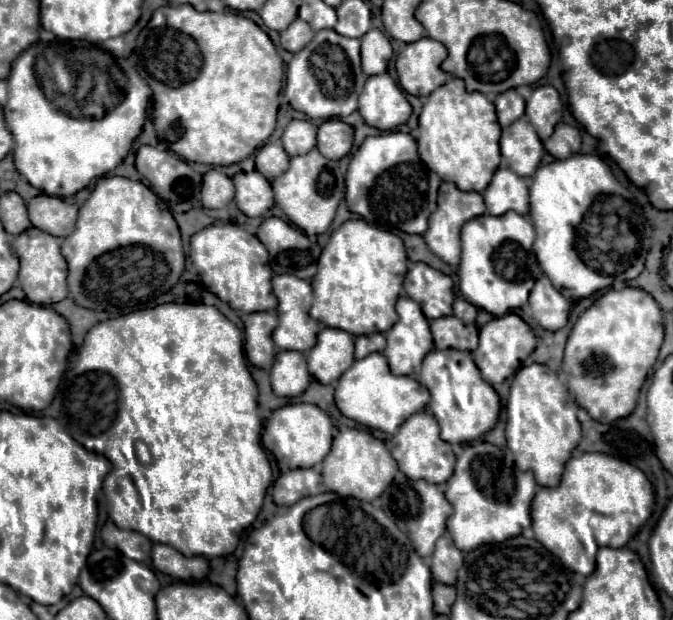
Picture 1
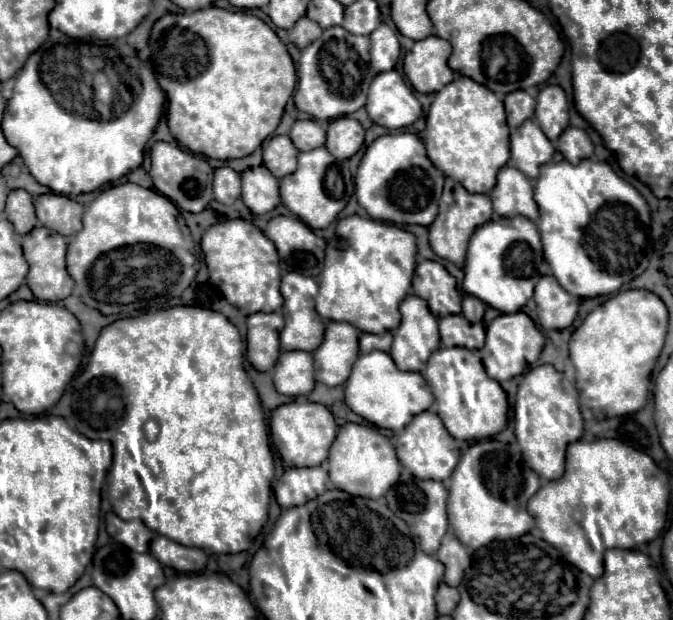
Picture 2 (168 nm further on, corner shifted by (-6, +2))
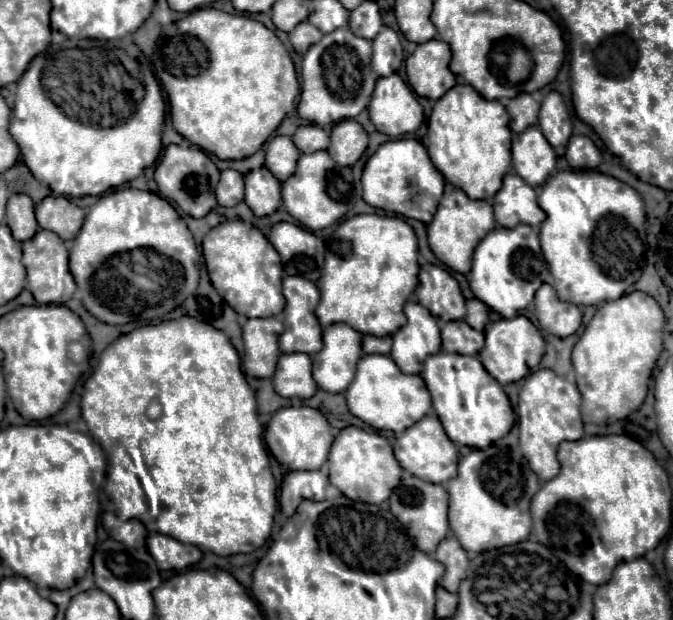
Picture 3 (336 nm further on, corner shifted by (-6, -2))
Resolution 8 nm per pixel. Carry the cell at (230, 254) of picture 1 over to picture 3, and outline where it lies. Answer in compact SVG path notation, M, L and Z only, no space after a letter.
M242 220L222 222L204 236L202 252L212 286L238 314L248 318L268 318L278 316L284 310L284 267L274 246L258 228Z

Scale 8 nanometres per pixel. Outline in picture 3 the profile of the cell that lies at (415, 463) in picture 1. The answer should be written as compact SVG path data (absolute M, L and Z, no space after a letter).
M426 416L416 426L410 426L394 444L396 460L404 470L432 484L442 484L456 476L458 466L458 446L446 436L440 420L436 416Z

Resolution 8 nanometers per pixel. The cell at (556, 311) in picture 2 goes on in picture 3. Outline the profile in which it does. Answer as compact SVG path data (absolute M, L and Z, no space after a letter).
M550 284L540 286L540 290L536 292L534 314L542 330L560 338L572 336L582 324L580 308L576 304L560 300Z

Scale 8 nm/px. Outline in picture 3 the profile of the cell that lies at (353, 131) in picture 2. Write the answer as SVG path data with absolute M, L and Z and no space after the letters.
M344 120L338 122L332 128L332 142L328 148L328 154L332 154L332 160L340 166L352 166L366 150L368 146L368 134L356 120Z

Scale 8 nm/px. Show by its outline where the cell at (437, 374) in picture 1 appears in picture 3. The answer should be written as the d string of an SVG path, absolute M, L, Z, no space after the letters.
M438 352L426 358L424 370L420 372L430 394L436 416L440 418L448 438L460 446L488 448L496 440L504 438L516 416L512 412L510 400L504 394L502 386L484 370L482 362L476 356L446 354Z

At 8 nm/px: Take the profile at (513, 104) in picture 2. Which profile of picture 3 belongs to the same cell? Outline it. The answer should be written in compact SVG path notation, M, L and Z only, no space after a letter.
M518 94L516 98L506 102L506 110L510 114L510 128L512 128L512 132L520 134L528 126L536 124L540 104L536 100L532 100L530 94Z

